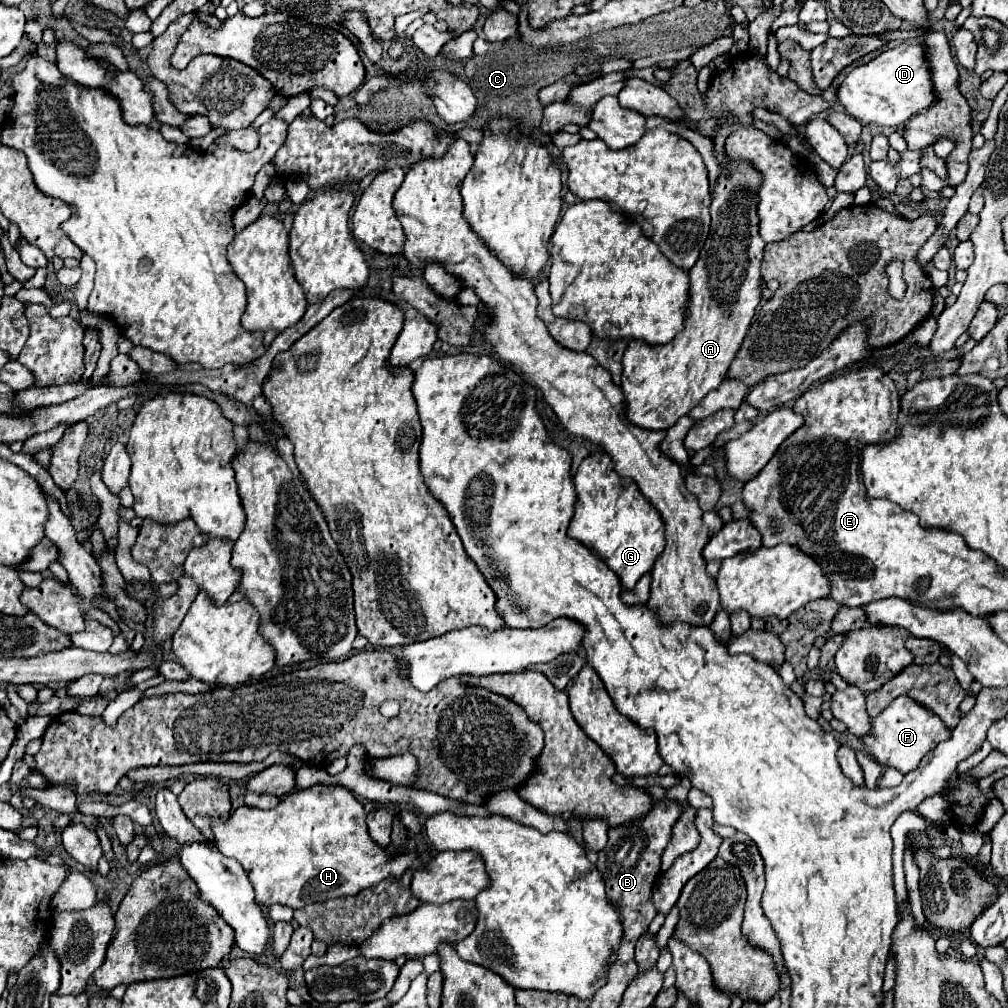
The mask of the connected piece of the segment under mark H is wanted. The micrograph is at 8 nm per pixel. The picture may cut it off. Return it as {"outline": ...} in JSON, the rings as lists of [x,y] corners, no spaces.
{"outline":[[[315,785],[303,791],[295,791],[281,799],[281,803],[271,811],[261,811],[253,807],[239,807],[229,821],[215,821],[213,823],[213,835],[217,849],[237,859],[245,873],[249,875],[249,881],[255,889],[255,899],[259,905],[269,907],[273,903],[287,905],[293,909],[327,901],[333,897],[345,897],[345,895],[357,895],[363,889],[377,885],[379,881],[393,877],[401,879],[401,875],[411,869],[423,869],[423,861],[417,853],[387,853],[381,845],[373,843],[369,837],[369,829],[365,823],[365,809],[355,799],[355,795],[345,787],[329,787],[329,785]]]}

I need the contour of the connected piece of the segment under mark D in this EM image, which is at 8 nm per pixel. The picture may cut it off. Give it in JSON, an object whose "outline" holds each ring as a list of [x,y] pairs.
{"outline":[[[899,45],[887,49],[867,65],[855,67],[839,87],[839,103],[861,123],[903,125],[915,113],[927,109],[935,101],[931,69],[927,63],[925,45]]]}

